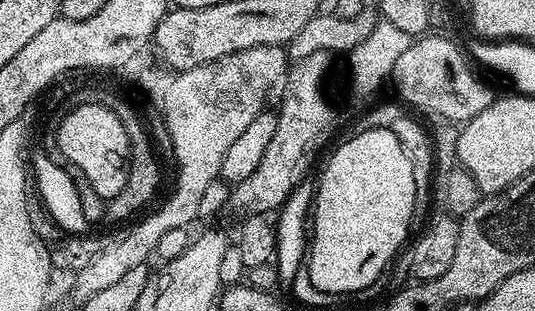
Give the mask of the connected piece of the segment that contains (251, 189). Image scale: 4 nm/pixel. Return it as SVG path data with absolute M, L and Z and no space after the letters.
M331 51L315 52L309 57L297 59L289 67L283 81L284 97L280 100L280 112L276 116L276 129L274 138L270 138L270 146L266 146L266 154L262 162L258 162L258 170L250 178L246 178L241 184L232 188L232 198L230 201L231 211L239 214L251 214L253 212L275 213L277 209L287 202L291 192L309 175L312 163L316 160L316 155L320 152L320 147L332 136L332 131L336 128L336 112L332 109L332 104L328 101L328 96L324 93L324 79L328 76L328 67L334 58Z

